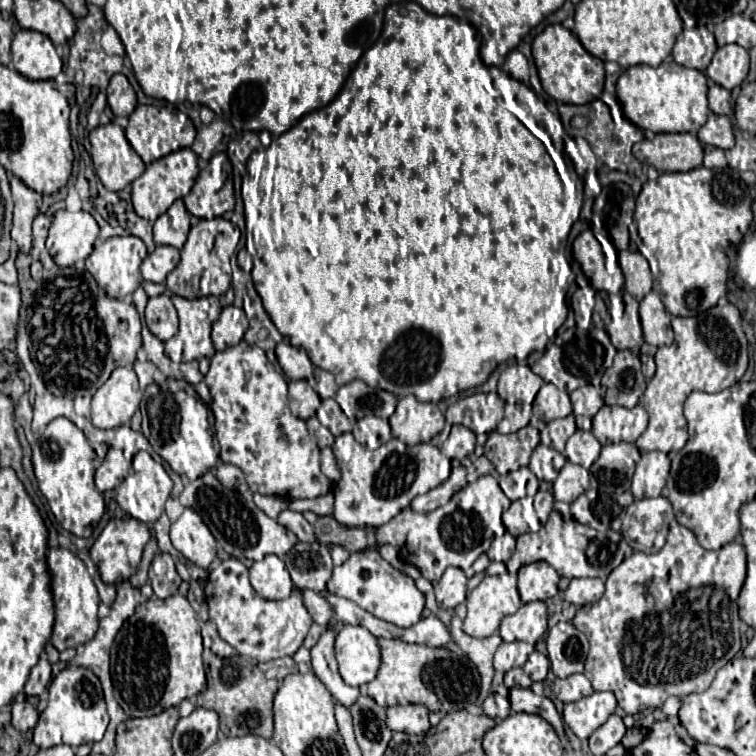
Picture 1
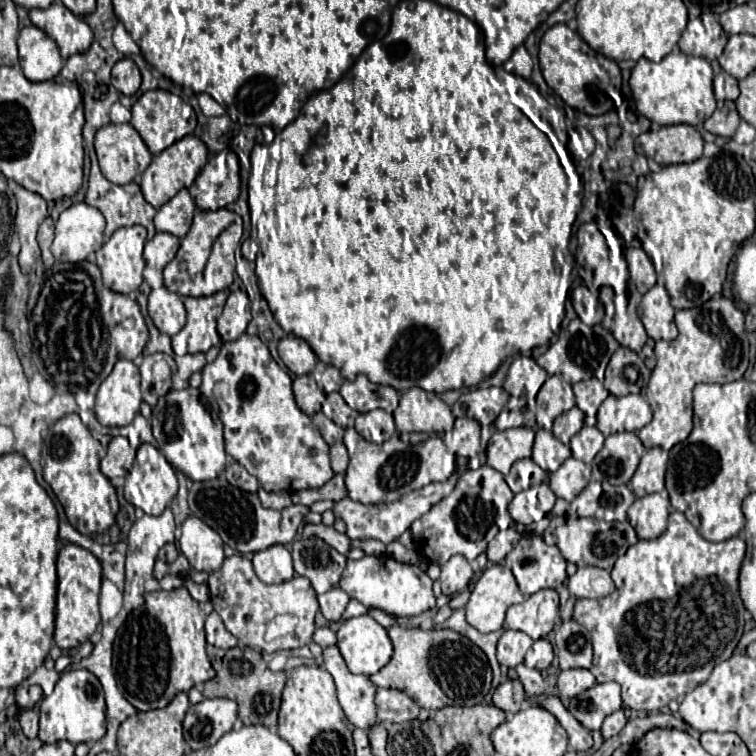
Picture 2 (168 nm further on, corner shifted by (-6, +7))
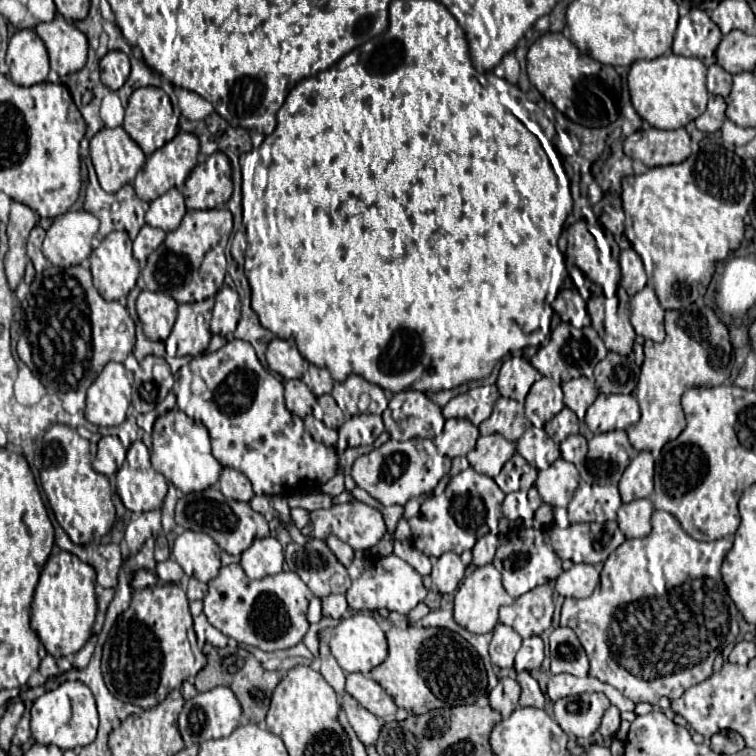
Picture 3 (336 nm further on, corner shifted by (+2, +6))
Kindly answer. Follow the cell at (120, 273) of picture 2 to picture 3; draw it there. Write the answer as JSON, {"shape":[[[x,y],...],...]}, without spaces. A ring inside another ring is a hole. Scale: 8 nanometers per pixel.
{"shape":[[[124,232],[108,234],[90,254],[90,270],[102,298],[120,300],[136,286],[140,264],[132,256],[132,240]]]}

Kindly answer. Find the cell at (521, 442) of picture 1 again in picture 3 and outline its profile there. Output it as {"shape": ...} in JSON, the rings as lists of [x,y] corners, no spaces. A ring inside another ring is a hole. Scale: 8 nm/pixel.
{"shape":[[[490,434],[478,438],[476,448],[468,454],[468,462],[476,472],[494,478],[514,454],[516,442],[506,440],[502,434]]]}

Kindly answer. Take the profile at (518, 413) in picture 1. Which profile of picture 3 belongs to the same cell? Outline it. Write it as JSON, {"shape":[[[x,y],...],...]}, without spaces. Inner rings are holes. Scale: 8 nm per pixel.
{"shape":[[[500,398],[494,404],[494,412],[488,420],[480,424],[480,434],[502,434],[508,440],[518,440],[526,430],[524,404],[512,398]]]}

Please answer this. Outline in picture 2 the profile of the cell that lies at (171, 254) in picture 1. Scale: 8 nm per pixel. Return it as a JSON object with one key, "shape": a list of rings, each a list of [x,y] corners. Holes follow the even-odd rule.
{"shape":[[[156,233],[154,239],[146,241],[146,245],[144,245],[146,265],[162,271],[166,267],[166,263],[172,261],[178,247],[180,247],[180,239],[176,235],[172,235],[172,233]]]}

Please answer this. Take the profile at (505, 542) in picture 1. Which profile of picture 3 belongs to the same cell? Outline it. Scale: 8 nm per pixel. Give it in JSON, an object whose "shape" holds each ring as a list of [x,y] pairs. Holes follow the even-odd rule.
{"shape":[[[486,534],[484,538],[480,538],[480,540],[476,542],[474,550],[472,550],[472,556],[474,556],[472,562],[474,562],[476,566],[490,564],[492,558],[494,558],[494,554],[496,554],[498,544],[500,544],[500,540],[498,540],[498,536],[494,536],[494,534]]]}

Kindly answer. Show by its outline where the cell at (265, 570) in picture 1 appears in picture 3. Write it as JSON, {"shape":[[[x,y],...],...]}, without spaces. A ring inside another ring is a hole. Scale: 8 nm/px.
{"shape":[[[272,536],[256,540],[248,550],[242,554],[242,568],[248,578],[264,578],[270,574],[282,572],[284,564],[284,550],[280,542]]]}

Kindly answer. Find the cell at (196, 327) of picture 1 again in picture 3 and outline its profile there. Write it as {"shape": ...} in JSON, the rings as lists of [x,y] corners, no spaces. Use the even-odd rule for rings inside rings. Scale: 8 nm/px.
{"shape":[[[214,298],[178,306],[176,322],[165,341],[168,356],[198,356],[206,350],[212,338],[210,334],[212,306]]]}

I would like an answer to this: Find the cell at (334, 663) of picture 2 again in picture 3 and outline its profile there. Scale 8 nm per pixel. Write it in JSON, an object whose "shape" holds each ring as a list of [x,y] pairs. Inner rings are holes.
{"shape":[[[344,692],[344,696],[340,698],[340,706],[346,712],[348,722],[354,728],[354,732],[358,734],[358,738],[362,740],[362,744],[364,746],[374,744],[380,734],[378,718],[372,712],[368,712],[364,706],[360,706],[348,692]]]}

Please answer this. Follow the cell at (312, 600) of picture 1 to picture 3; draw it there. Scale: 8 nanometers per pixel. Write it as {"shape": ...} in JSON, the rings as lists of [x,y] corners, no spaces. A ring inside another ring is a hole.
{"shape":[[[330,594],[328,598],[322,600],[322,616],[326,618],[342,618],[346,614],[348,602],[344,598],[344,594]]]}

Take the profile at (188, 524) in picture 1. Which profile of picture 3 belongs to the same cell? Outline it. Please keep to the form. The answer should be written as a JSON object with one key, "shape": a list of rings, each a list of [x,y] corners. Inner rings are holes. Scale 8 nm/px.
{"shape":[[[184,530],[172,548],[176,562],[182,566],[186,576],[208,582],[220,570],[220,548],[204,532]]]}

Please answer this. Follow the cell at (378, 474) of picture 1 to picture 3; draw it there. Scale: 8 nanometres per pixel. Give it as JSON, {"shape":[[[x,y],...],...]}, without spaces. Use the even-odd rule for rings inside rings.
{"shape":[[[412,438],[406,442],[388,440],[386,444],[372,450],[370,454],[358,456],[350,474],[356,482],[356,486],[366,490],[380,504],[384,504],[384,506],[402,504],[404,506],[410,498],[434,490],[450,468],[451,459],[447,456],[440,456],[436,452],[436,446],[432,440]]]}

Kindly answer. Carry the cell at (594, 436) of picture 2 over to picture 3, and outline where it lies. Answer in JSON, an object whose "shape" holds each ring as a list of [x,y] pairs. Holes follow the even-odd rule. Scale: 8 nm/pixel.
{"shape":[[[574,434],[574,436],[568,436],[562,444],[560,444],[560,450],[562,450],[562,458],[566,462],[572,462],[572,464],[578,464],[586,458],[586,452],[588,452],[588,442],[582,434]]]}

